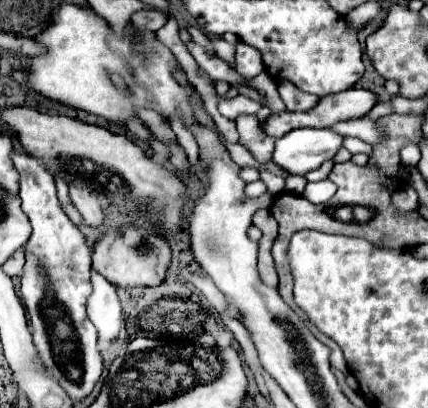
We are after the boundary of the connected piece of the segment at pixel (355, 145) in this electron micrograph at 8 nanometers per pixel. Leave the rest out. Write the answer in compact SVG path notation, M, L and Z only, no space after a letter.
M347 137L347 141L345 141L345 149L347 149L351 155L355 155L355 153L365 153L365 155L371 157L371 153L373 153L373 145L369 145L369 143L361 141L361 139L351 139L351 137Z

